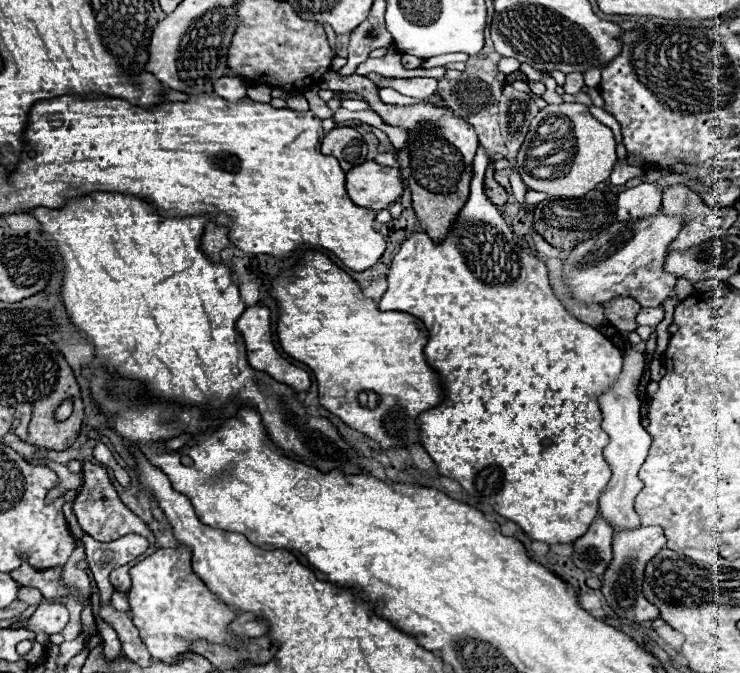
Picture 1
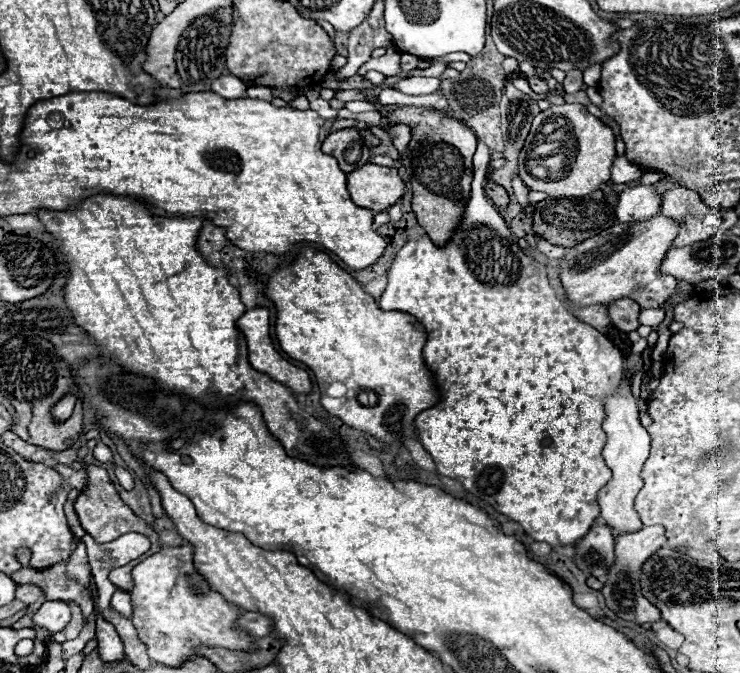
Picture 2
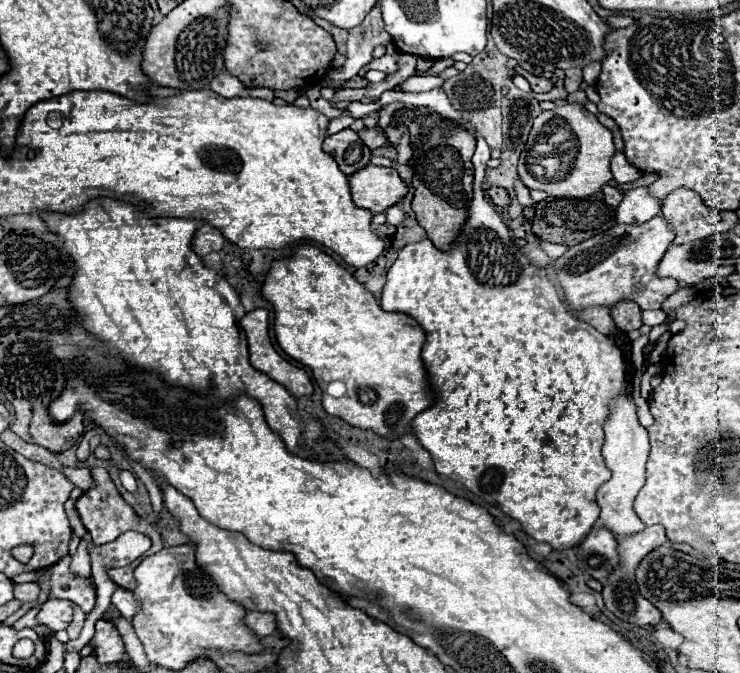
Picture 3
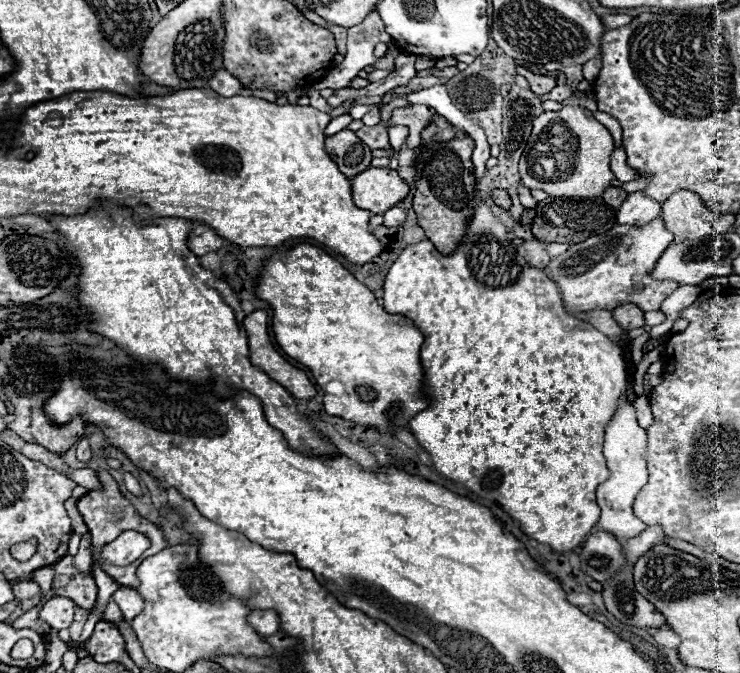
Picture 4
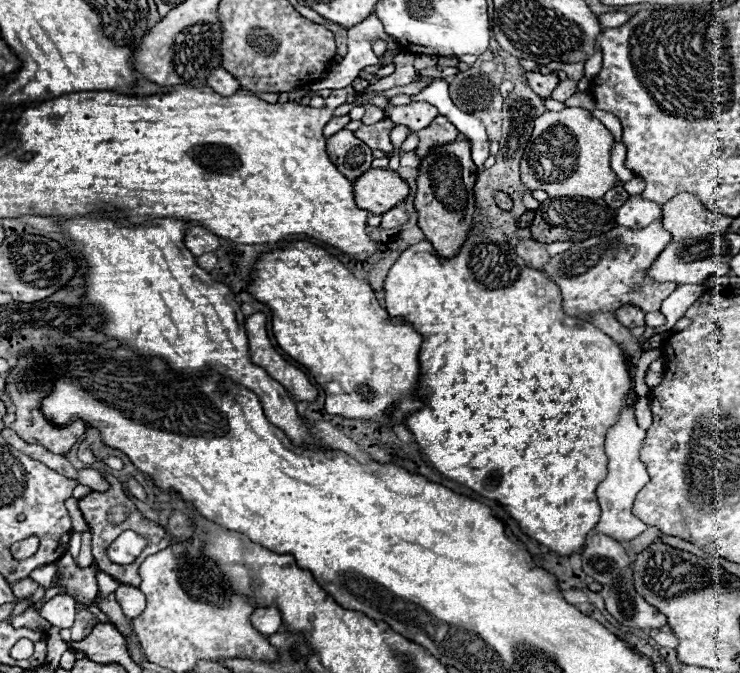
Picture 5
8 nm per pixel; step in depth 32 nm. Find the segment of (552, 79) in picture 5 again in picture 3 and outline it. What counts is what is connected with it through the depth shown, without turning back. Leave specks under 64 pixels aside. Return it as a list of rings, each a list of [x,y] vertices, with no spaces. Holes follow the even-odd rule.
[[[518,68],[518,74],[522,74],[522,76],[530,82],[530,86],[532,86],[532,90],[534,90],[536,94],[544,94],[544,92],[550,92],[550,90],[554,88],[554,84],[552,84],[552,80],[550,80],[550,78],[534,76],[534,74],[530,74],[530,72],[522,70],[522,68]]]

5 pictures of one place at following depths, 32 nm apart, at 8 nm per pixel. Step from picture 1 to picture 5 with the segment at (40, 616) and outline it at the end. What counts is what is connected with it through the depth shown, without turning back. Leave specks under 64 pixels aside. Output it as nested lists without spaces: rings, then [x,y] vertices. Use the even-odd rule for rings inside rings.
[[[56,594],[40,610],[40,616],[58,628],[72,628],[74,614],[76,614],[76,600],[68,594]]]

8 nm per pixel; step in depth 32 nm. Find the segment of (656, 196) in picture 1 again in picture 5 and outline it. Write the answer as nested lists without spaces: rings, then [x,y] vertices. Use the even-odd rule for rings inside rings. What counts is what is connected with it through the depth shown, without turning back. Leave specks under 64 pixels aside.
[[[640,196],[628,198],[628,202],[624,206],[620,206],[618,214],[616,214],[618,226],[626,226],[630,230],[640,230],[660,218],[662,218],[662,208],[656,202],[644,200]]]

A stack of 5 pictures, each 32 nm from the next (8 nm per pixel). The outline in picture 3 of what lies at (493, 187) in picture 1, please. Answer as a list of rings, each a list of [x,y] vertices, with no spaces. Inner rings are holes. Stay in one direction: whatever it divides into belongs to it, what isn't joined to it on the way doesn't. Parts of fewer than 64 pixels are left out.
[[[490,188],[488,190],[488,196],[492,198],[492,202],[496,206],[502,206],[502,208],[508,208],[510,206],[510,198],[508,198],[508,192],[504,188]]]

